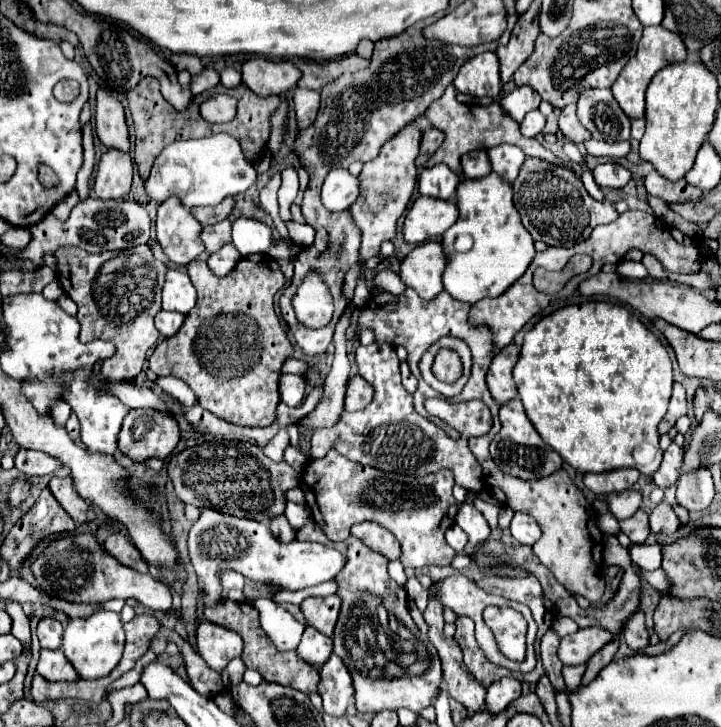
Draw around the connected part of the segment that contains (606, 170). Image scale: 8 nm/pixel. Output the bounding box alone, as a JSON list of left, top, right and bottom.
[594,165,632,189]

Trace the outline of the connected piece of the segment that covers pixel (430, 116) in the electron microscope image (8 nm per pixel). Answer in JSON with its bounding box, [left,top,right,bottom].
[424,85,562,175]

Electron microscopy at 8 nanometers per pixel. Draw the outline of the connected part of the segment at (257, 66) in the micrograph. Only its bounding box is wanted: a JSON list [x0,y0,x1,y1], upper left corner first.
[242,57,300,95]

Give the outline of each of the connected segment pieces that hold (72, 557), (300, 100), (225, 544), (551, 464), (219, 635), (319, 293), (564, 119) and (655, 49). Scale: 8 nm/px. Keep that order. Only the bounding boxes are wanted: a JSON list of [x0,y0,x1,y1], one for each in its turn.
[[30,533,172,611],[294,87,320,131],[188,511,346,603],[490,397,562,481],[198,621,242,673],[294,273,332,327],[558,105,592,143],[612,27,686,119]]

